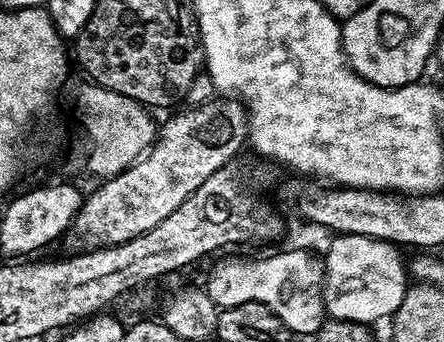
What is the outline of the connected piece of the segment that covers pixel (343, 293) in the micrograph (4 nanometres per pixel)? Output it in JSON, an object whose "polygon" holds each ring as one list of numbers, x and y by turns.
{"polygon":[[342,234,336,235,332,244,325,253,323,263,323,311,332,320,346,320,349,323,359,323,364,325,374,325,374,320,386,321,388,318,394,317,395,311,401,306,403,295,407,293,409,274,405,269,405,260,399,257,400,249,394,244,388,244,386,240,372,240,370,236,345,236]]}

